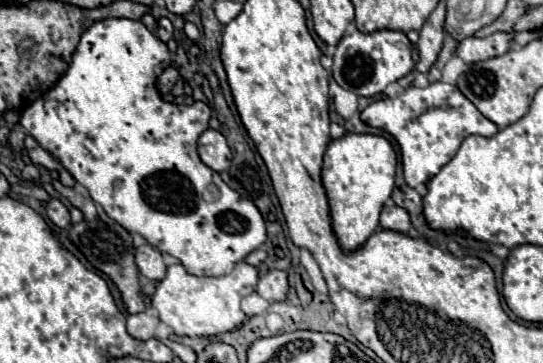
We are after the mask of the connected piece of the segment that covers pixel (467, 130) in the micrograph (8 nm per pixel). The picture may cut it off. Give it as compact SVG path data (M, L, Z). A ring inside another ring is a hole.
M441 81L431 83L427 87L411 85L395 97L377 99L363 109L361 121L369 127L383 129L395 137L403 157L405 181L411 187L427 183L443 165L447 165L465 137L491 137L499 129L493 121L483 117L479 109L455 85Z

